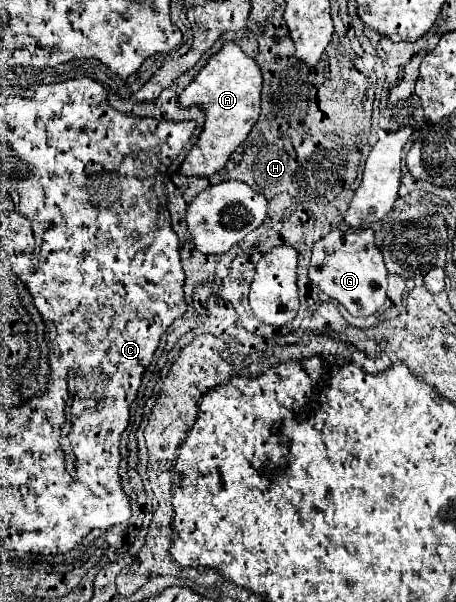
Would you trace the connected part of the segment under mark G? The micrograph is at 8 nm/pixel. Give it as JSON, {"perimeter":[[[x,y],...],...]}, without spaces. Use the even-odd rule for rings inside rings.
{"perimeter":[[[371,228],[355,232],[333,230],[313,244],[313,256],[307,268],[309,280],[327,296],[341,302],[351,316],[371,316],[387,298],[387,268],[373,238],[375,234]]]}

